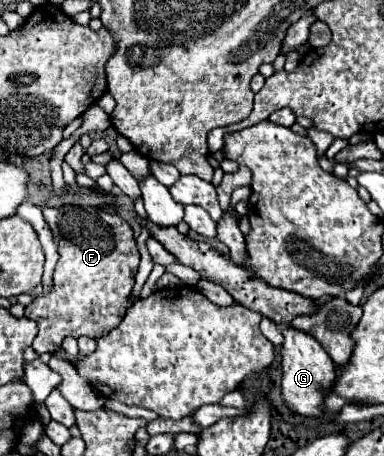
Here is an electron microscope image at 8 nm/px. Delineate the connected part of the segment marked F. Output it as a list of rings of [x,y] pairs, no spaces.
[[[44,207],[44,217],[54,233],[54,241],[58,245],[60,259],[56,263],[54,275],[52,275],[52,291],[44,291],[38,295],[24,311],[24,315],[38,323],[38,335],[32,343],[32,349],[36,355],[42,353],[54,353],[54,349],[60,349],[64,337],[104,337],[110,329],[118,327],[122,317],[126,315],[126,309],[134,303],[132,301],[132,287],[134,287],[134,275],[138,271],[140,253],[136,249],[134,231],[126,219],[122,219],[118,213],[106,213],[98,207],[92,207],[92,211],[86,207],[58,207],[50,209]]]

